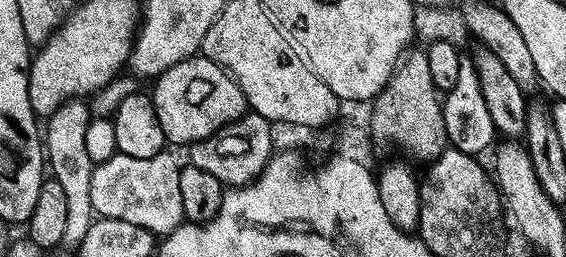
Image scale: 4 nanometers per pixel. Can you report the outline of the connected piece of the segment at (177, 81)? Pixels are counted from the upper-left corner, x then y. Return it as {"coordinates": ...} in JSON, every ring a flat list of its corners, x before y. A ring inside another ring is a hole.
{"coordinates":[[204,54,171,66,156,77,151,97,159,125,170,145,188,146,203,138,213,136,233,120,238,120,247,111,243,90,221,65]]}

